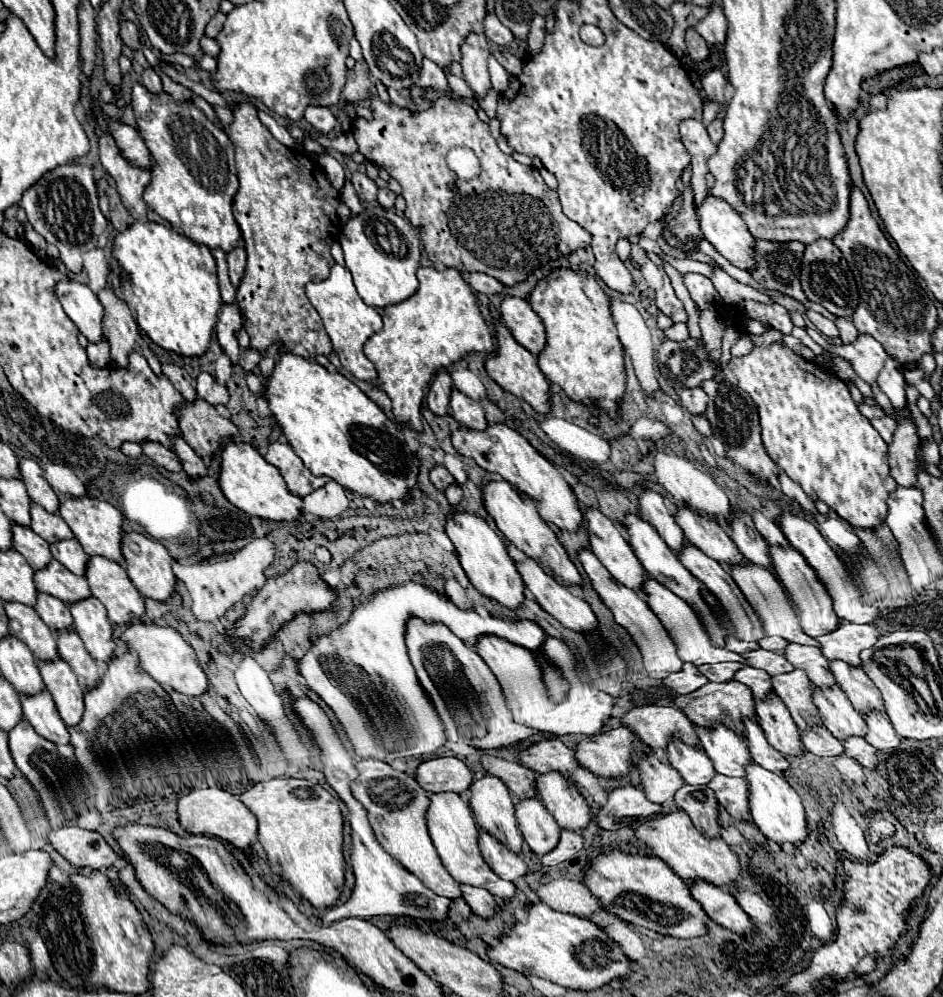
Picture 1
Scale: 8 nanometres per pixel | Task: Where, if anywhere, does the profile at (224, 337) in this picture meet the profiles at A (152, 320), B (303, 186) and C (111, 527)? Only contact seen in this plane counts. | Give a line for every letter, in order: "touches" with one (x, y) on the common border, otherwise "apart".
A: touches (216, 320)
B: touches (242, 312)
C: apart

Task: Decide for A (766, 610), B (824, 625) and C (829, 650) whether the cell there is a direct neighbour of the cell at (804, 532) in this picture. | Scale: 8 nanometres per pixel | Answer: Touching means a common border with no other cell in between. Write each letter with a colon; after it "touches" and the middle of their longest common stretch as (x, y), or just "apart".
A: apart
B: touches (818, 578)
C: touches (855, 623)

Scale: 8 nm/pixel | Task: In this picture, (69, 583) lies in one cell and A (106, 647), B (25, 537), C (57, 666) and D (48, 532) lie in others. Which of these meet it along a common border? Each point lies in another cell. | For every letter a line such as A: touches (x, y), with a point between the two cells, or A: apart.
A: touches (79, 599)
B: touches (45, 566)
C: apart
D: apart

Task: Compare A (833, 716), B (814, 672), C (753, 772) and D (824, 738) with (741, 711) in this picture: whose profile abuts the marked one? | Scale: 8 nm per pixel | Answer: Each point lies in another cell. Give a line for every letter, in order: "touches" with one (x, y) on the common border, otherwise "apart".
A: apart
B: apart
C: apart
D: apart

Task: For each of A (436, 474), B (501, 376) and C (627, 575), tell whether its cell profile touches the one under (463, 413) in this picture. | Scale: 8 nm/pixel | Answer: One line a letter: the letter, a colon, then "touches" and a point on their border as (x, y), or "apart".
A: apart
B: apart
C: apart

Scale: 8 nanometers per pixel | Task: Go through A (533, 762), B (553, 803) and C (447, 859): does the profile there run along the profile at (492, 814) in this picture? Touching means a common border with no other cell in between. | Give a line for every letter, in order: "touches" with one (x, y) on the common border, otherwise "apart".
A: apart
B: apart
C: touches (473, 815)

